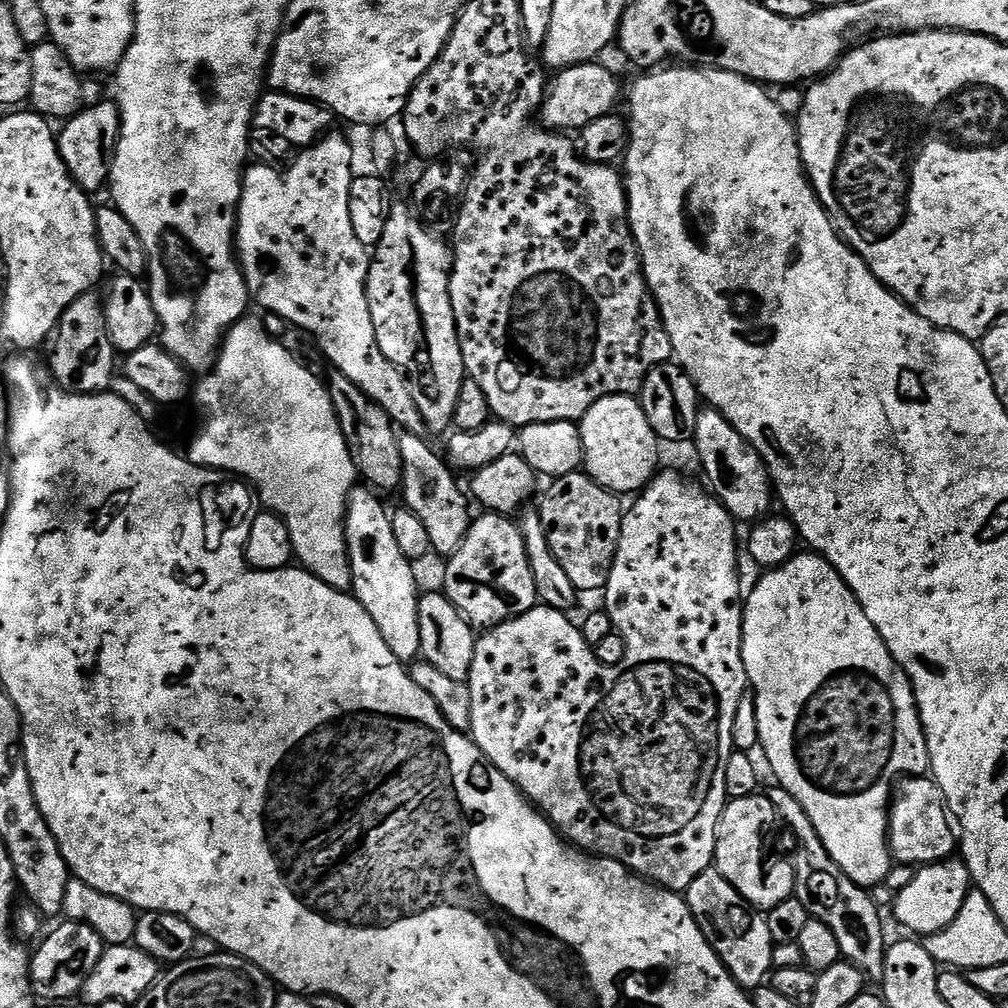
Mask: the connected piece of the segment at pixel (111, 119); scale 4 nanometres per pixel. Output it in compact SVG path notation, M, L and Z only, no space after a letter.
M111 99L108 100L100 100L97 104L89 103L81 108L76 115L63 121L61 128L64 129L60 128L58 132L62 162L78 187L88 194L95 194L100 187L108 184L116 144L120 141L120 106Z

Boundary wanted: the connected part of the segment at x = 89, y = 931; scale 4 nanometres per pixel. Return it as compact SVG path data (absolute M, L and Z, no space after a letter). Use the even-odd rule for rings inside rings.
M65 919L48 937L39 941L40 949L31 953L32 991L41 1001L68 1000L71 996L79 997L84 990L86 978L98 966L106 947L102 937L90 926Z

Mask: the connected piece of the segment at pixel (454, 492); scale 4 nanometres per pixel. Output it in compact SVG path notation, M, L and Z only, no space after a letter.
M404 434L400 436L400 453L402 454L402 462L404 463L404 468L402 471L402 493L404 492L404 500L406 503L408 503L409 510L412 511L418 519L420 519L420 524L422 527L424 527L424 532L426 535L428 535L428 540L430 543L432 543L433 550L436 551L437 554L441 556L441 558L447 558L452 556L458 550L458 546L462 546L462 542L466 538L466 534L468 533L468 527L471 526L474 516L473 513L468 513L469 497L466 495L466 492L466 497L464 497L463 490L460 489L458 485L456 485L456 480L454 477L452 477L451 470L448 469L446 465L444 465L443 458L440 457L439 454L436 453L435 450L432 449L431 446L423 440L424 438L425 437L420 434Z

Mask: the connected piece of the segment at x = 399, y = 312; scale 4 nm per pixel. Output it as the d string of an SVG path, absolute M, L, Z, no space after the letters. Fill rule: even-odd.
M400 210L390 214L386 234L368 266L368 301L382 354L414 381L412 397L425 425L447 433L456 418L458 390L466 379L448 285L454 252L416 216Z

